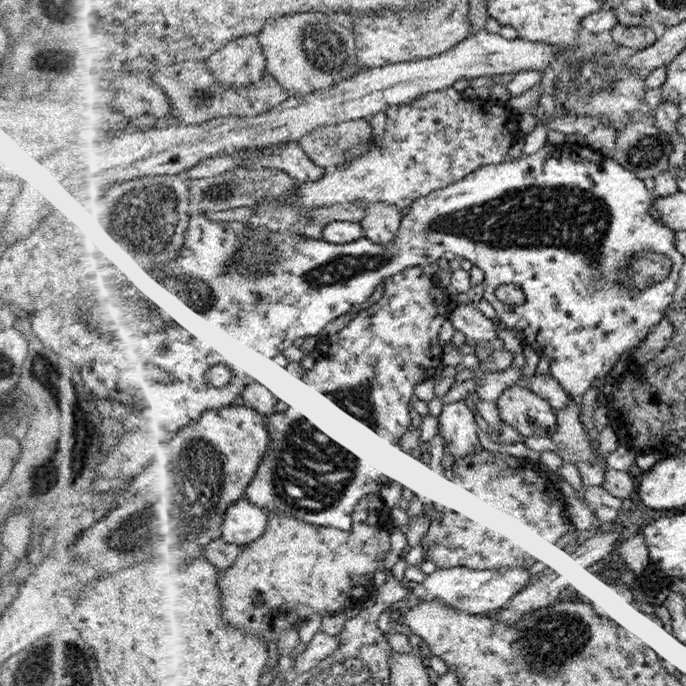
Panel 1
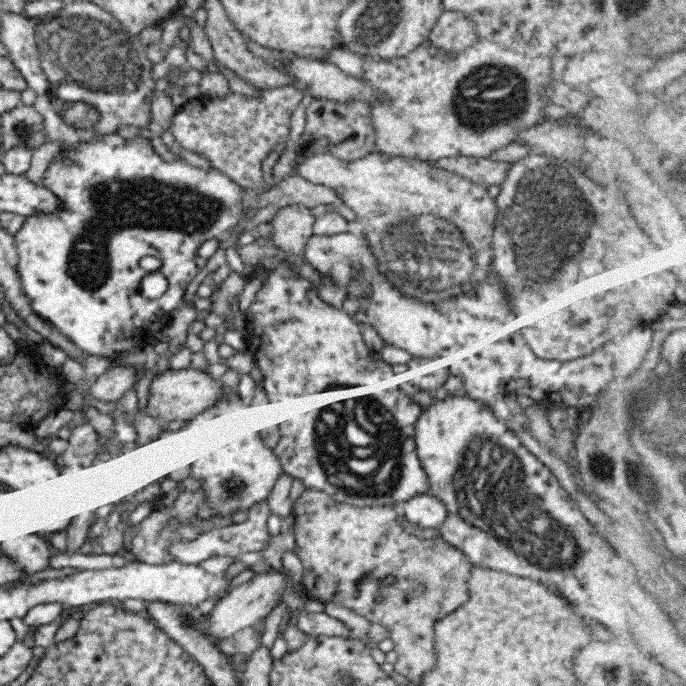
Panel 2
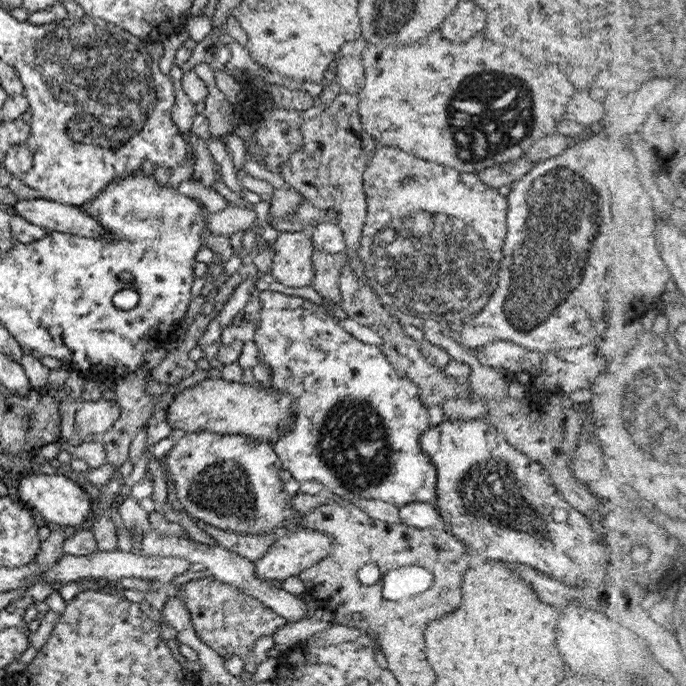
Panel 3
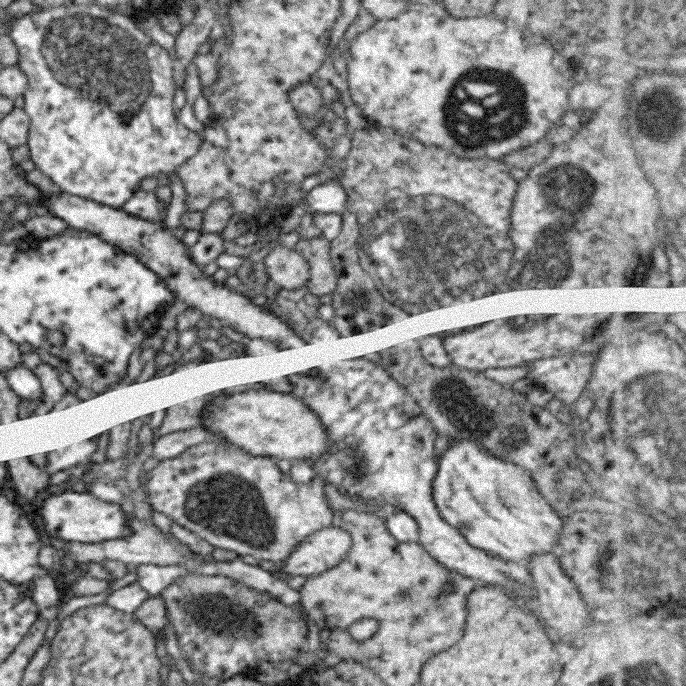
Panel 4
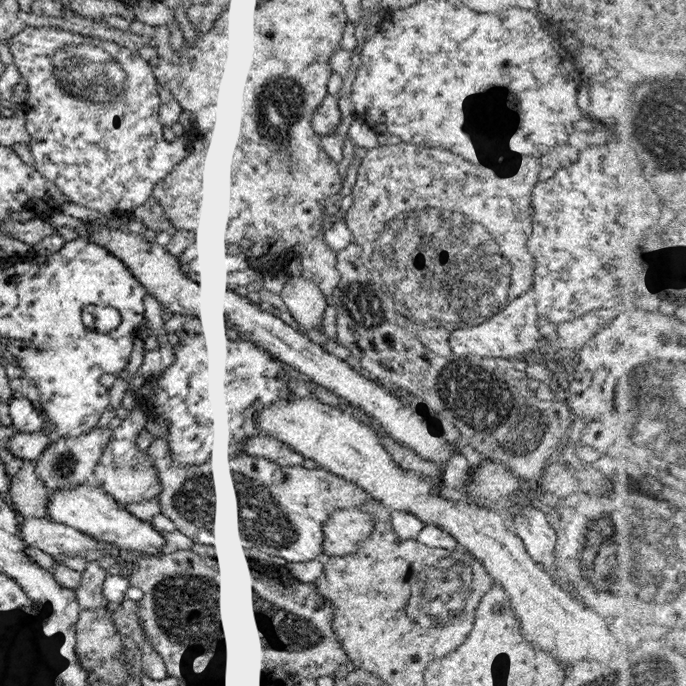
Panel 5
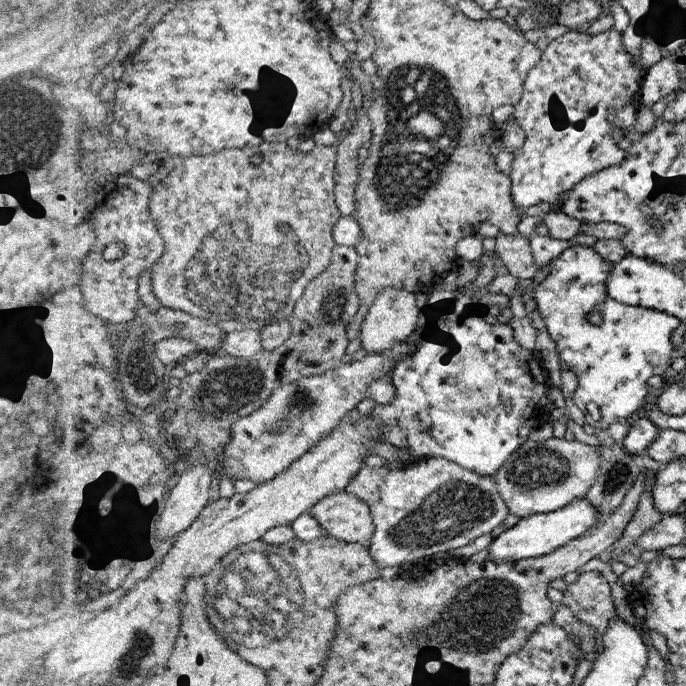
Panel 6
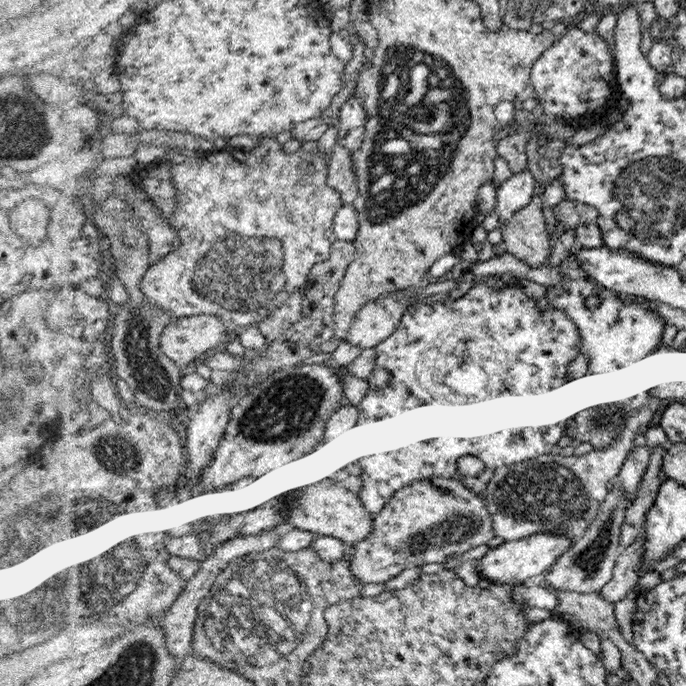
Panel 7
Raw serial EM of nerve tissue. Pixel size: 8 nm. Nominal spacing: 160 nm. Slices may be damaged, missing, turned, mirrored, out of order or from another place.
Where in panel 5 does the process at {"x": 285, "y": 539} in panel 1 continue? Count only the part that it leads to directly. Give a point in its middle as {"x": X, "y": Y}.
{"x": 397, "y": 606}

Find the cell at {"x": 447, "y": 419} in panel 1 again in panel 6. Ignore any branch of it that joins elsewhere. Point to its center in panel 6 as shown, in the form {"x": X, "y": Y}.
{"x": 426, "y": 506}

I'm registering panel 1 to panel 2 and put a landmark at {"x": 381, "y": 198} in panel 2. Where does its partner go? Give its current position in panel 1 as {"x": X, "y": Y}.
{"x": 307, "y": 208}

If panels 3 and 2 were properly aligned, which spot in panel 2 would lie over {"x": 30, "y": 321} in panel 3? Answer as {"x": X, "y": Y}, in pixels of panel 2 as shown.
{"x": 24, "y": 306}

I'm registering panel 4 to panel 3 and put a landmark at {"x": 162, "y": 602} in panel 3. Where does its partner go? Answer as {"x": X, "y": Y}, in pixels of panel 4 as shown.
{"x": 163, "y": 610}

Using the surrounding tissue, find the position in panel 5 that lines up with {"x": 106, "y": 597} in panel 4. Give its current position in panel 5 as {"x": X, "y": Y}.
{"x": 96, "y": 588}

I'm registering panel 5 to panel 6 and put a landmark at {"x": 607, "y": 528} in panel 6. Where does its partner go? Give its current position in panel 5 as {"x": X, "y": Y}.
{"x": 69, "y": 528}

